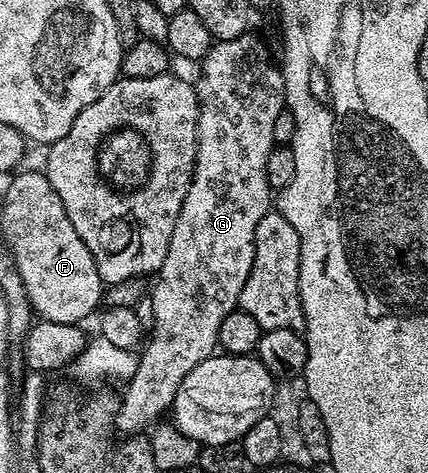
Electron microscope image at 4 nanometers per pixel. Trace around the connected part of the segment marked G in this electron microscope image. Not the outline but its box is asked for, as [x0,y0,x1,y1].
[115,32,285,436]

